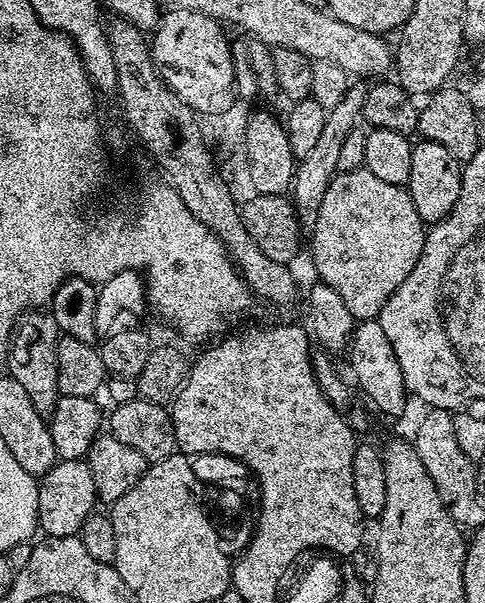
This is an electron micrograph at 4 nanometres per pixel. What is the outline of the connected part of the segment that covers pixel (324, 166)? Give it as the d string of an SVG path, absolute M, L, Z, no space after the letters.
M352 85L347 92L348 97L344 97L340 101L340 105L336 105L336 109L326 113L324 133L320 133L319 139L316 140L316 146L312 148L312 153L308 153L308 157L304 157L297 164L293 176L292 202L301 226L308 231L313 230L316 217L319 215L320 205L323 204L324 193L328 189L330 180L334 178L337 172L337 161L339 160L340 149L343 148L344 139L359 126L362 119L366 87Z

